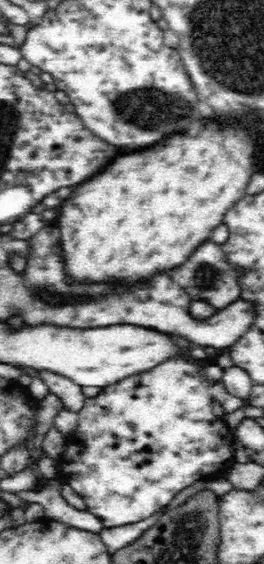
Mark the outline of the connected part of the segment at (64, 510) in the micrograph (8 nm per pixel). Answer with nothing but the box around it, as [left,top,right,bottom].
[16,479,103,534]

